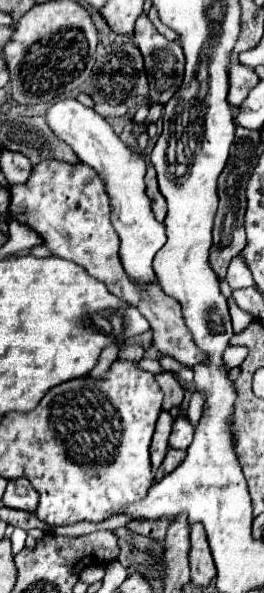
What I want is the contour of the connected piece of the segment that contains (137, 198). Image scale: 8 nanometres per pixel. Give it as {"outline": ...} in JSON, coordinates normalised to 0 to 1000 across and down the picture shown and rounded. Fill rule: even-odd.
{"outline":[[[235,167],[197,174],[174,191],[174,207],[189,211],[197,224],[258,241],[295,268],[371,288],[371,295],[402,309],[402,322],[417,332],[424,349],[424,379],[439,393],[455,396],[455,433],[477,460],[515,470],[515,477],[553,481],[568,474],[591,474],[576,457],[576,437],[583,427],[629,410],[629,386],[614,376],[583,369],[583,359],[568,352],[568,336],[545,325],[545,292],[553,278],[523,258],[500,258],[455,231],[432,224],[432,218],[409,211],[409,204],[371,194],[356,184],[295,174],[288,167]]]}

